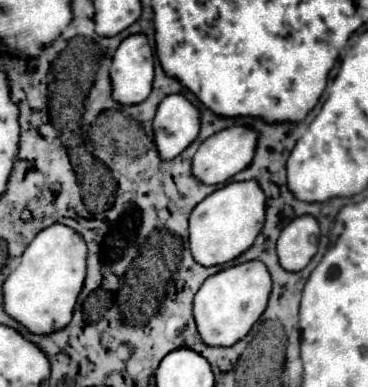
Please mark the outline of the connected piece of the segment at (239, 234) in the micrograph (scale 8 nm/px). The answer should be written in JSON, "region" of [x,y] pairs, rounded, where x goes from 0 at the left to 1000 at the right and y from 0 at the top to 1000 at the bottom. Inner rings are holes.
{"region":[[[698,465],[622,470],[568,501],[530,532],[514,558],[514,630],[519,656],[546,687],[611,682],[688,636],[720,574],[720,496]]]}

